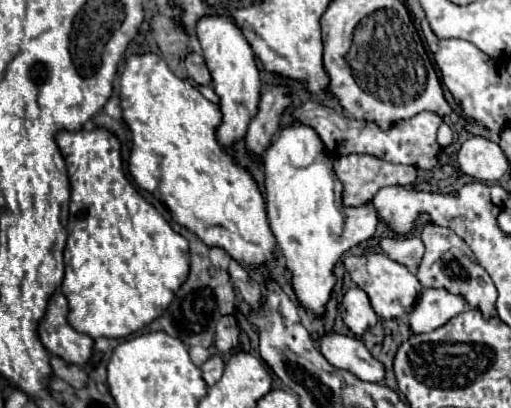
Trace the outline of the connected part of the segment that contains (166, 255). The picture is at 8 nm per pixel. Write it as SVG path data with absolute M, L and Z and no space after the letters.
M94 127L90 131L60 131L56 135L56 143L66 161L72 185L68 243L64 251L66 273L62 281L62 293L70 305L68 323L78 333L86 333L92 339L124 339L150 325L172 303L176 291L188 277L188 241L170 227L170 223L154 209L152 203L140 195L140 191L126 177L120 141L114 133L106 131L104 127Z

